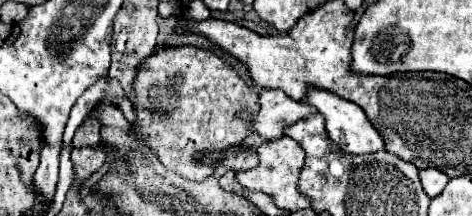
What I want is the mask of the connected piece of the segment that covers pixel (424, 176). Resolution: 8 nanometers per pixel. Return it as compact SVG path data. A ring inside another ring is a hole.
M421 169L419 177L421 177L423 189L425 189L425 193L429 197L437 197L445 189L445 185L449 181L449 177L443 175L439 169Z

